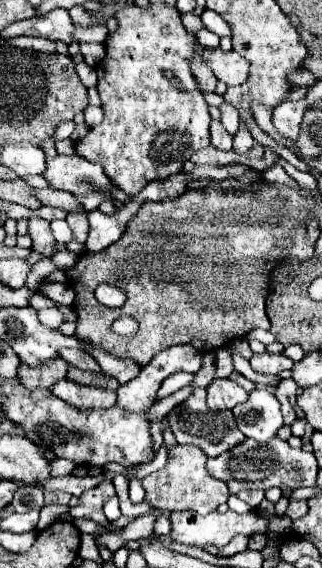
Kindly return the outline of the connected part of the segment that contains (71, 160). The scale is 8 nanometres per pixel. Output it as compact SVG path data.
M77 154L47 158L47 170L43 176L53 188L67 190L77 196L87 210L95 210L103 200L113 198L111 190L115 184L107 178L103 166L87 162Z

